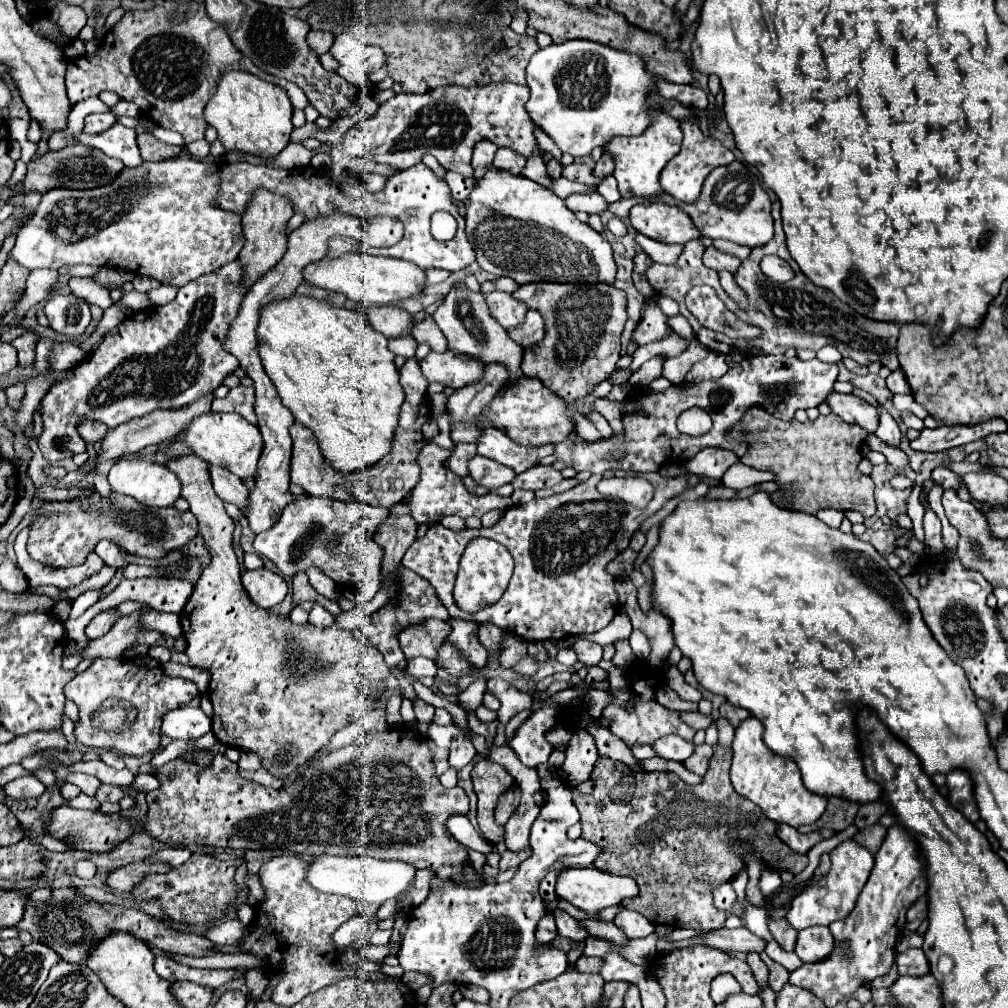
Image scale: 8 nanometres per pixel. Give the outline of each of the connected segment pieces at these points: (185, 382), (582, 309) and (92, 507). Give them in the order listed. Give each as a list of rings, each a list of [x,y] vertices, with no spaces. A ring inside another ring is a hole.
[[[236,260],[232,264],[224,264],[220,272],[212,272],[208,276],[200,276],[200,280],[188,282],[178,290],[178,296],[166,304],[156,306],[152,310],[134,312],[124,322],[120,322],[114,330],[106,332],[98,350],[88,356],[80,366],[74,368],[74,378],[62,380],[60,384],[52,386],[50,392],[42,400],[42,418],[44,418],[44,432],[38,438],[38,448],[48,462],[58,462],[64,458],[72,458],[74,454],[86,452],[84,440],[80,438],[76,424],[82,418],[100,420],[104,424],[124,424],[136,416],[144,416],[146,412],[158,408],[182,408],[190,402],[198,400],[206,392],[216,390],[222,380],[238,368],[238,360],[224,352],[222,342],[230,328],[230,322],[236,318],[240,310],[240,302],[244,300],[244,272]]]
[[[534,282],[518,286],[514,298],[538,310],[546,322],[546,334],[540,344],[524,350],[522,374],[540,378],[546,388],[566,400],[568,408],[580,416],[596,412],[592,402],[578,402],[592,394],[594,386],[610,378],[620,358],[620,336],[626,324],[624,292],[606,284],[556,284]]]
[[[92,492],[90,496],[80,494],[74,500],[44,502],[36,508],[26,550],[34,560],[50,568],[70,568],[84,564],[86,556],[94,552],[94,546],[100,540],[110,540],[130,554],[164,558],[170,550],[186,546],[196,534],[198,520],[192,512],[178,512],[174,506],[148,508],[132,496],[120,496],[116,492],[108,496]]]

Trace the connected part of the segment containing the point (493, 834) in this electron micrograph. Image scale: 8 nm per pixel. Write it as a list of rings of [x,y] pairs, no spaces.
[[[480,758],[474,764],[472,780],[474,780],[474,792],[478,796],[476,818],[484,838],[492,844],[504,842],[504,826],[496,822],[494,810],[498,806],[498,798],[516,784],[514,778],[508,774],[508,770],[502,764],[492,762],[490,758]]]

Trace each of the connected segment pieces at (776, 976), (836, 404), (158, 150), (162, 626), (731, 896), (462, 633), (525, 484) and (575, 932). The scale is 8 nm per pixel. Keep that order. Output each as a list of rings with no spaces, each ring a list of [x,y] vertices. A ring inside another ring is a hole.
[[[762,956],[762,960],[764,960],[764,964],[768,966],[768,972],[770,972],[770,978],[768,978],[768,984],[770,984],[770,988],[774,990],[774,992],[780,992],[780,988],[788,982],[788,970],[784,968],[784,966],[780,966],[780,964],[776,964],[774,960],[770,960],[768,956]]]
[[[834,392],[832,398],[828,398],[828,406],[834,414],[838,414],[848,424],[858,424],[866,432],[874,434],[878,428],[878,412],[868,402],[860,400],[854,394],[838,394]]]
[[[152,134],[138,136],[138,146],[140,146],[142,158],[146,162],[162,162],[162,160],[170,160],[170,158],[176,158],[182,154],[182,150],[178,146],[158,142]]]
[[[146,608],[146,612],[142,614],[142,626],[160,630],[160,632],[164,632],[164,636],[172,636],[172,638],[178,638],[182,634],[178,614],[166,614],[166,612],[160,612],[154,608]]]
[[[724,882],[718,888],[714,888],[714,904],[718,910],[730,912],[734,902],[736,902],[736,892],[732,888],[732,882]]]
[[[448,620],[452,624],[452,634],[448,642],[452,642],[476,668],[486,666],[486,650],[478,642],[476,624],[468,624],[464,620]]]
[[[538,464],[536,468],[530,468],[528,472],[522,472],[516,476],[516,480],[512,482],[514,488],[526,488],[526,490],[540,490],[540,488],[548,488],[548,486],[554,486],[556,482],[560,482],[562,474],[548,464],[548,466],[542,466]],[[558,478],[558,480],[556,480]]]
[[[554,910],[554,920],[556,920],[556,928],[558,928],[558,936],[564,938],[572,938],[572,940],[586,940],[590,934],[584,928],[584,924],[580,924],[578,920],[572,920],[572,916],[568,916],[564,910]]]

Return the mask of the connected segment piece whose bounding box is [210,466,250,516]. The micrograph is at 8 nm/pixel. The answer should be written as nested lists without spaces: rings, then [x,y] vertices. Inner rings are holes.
[[[210,466],[210,476],[212,476],[212,484],[216,494],[230,504],[236,504],[242,512],[242,516],[248,516],[248,494],[250,490],[244,486],[244,482],[238,476],[232,476],[232,472],[228,472],[226,468],[216,468]]]

